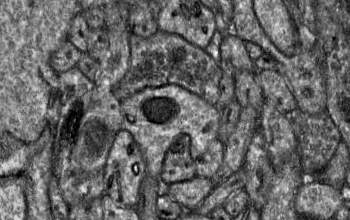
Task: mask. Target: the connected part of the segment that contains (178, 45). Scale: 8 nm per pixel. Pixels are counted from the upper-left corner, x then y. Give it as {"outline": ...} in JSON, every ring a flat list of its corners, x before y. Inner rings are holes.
{"outline":[[158,30,151,37,130,35,130,65,125,76,113,87,113,94,119,101,149,87,176,84,199,95,209,103,217,105,220,90,219,82,223,70,206,51,177,34]]}

